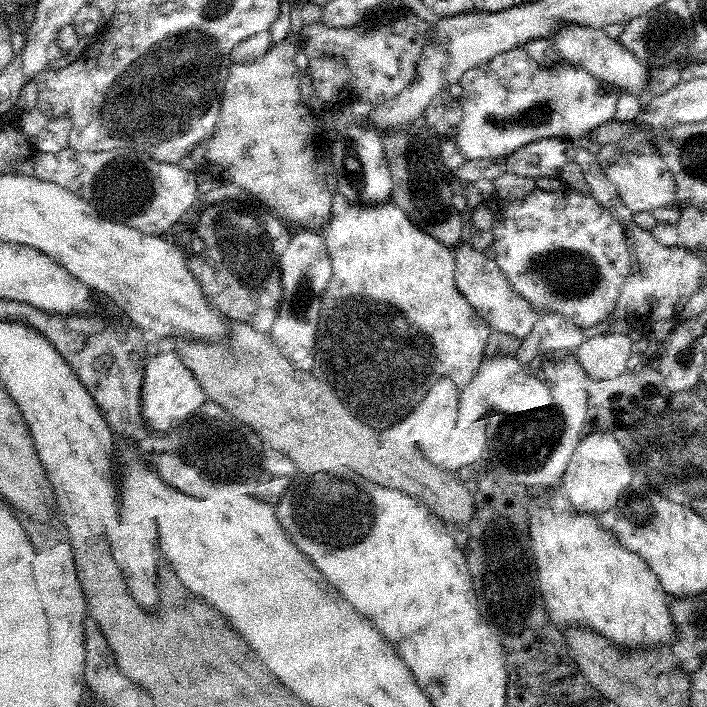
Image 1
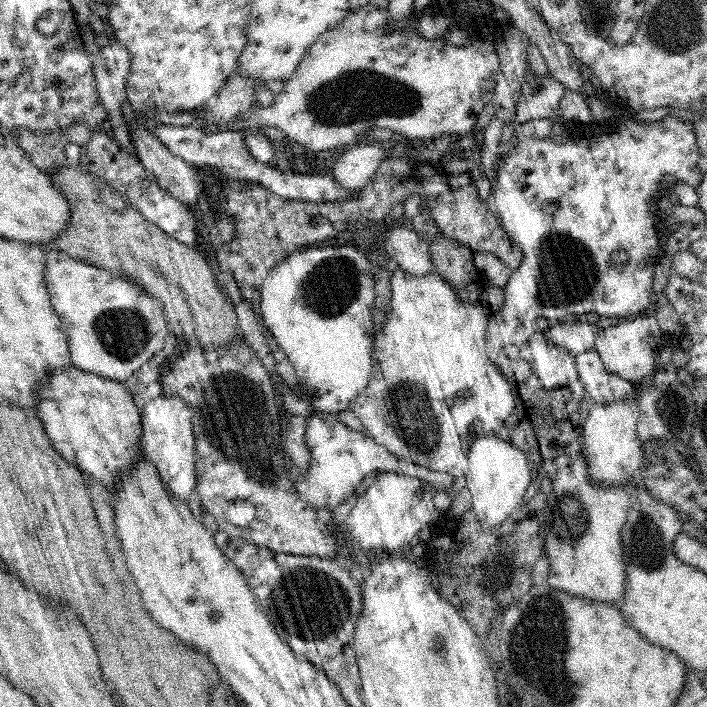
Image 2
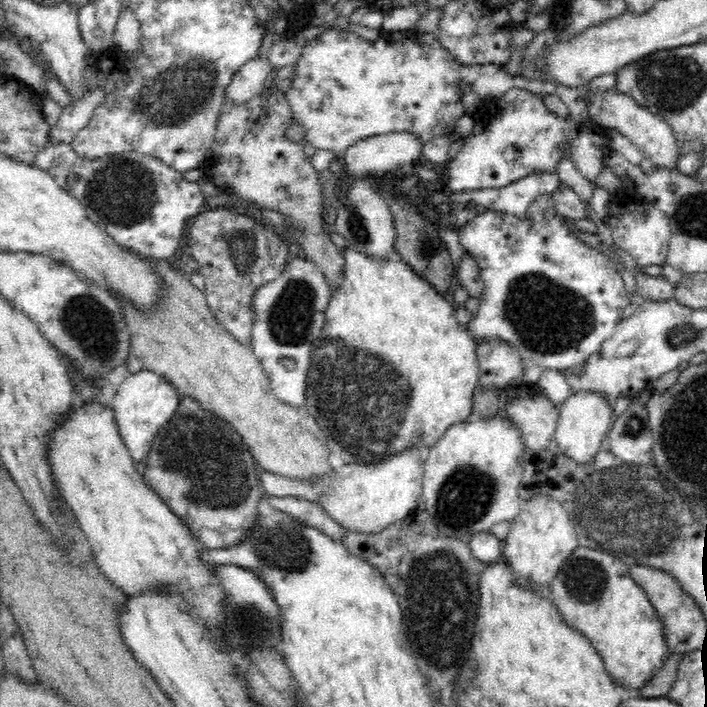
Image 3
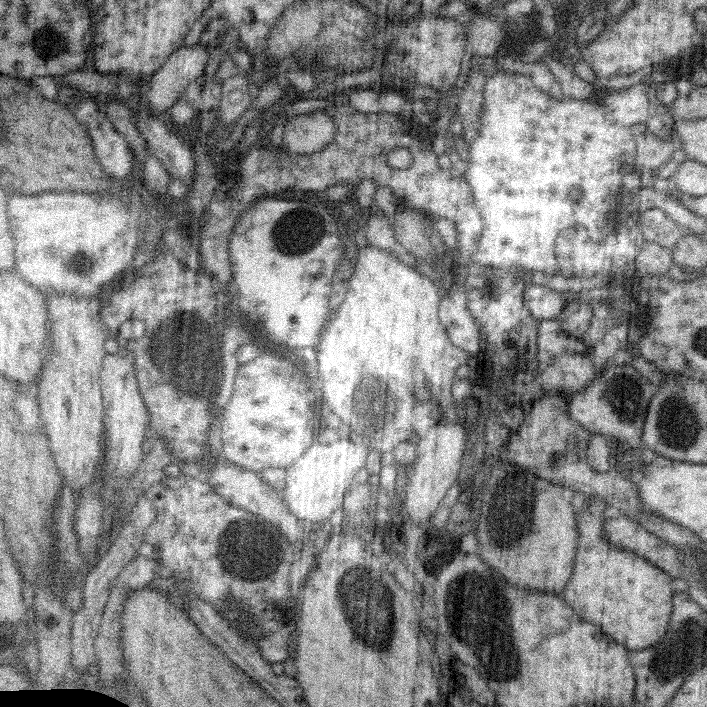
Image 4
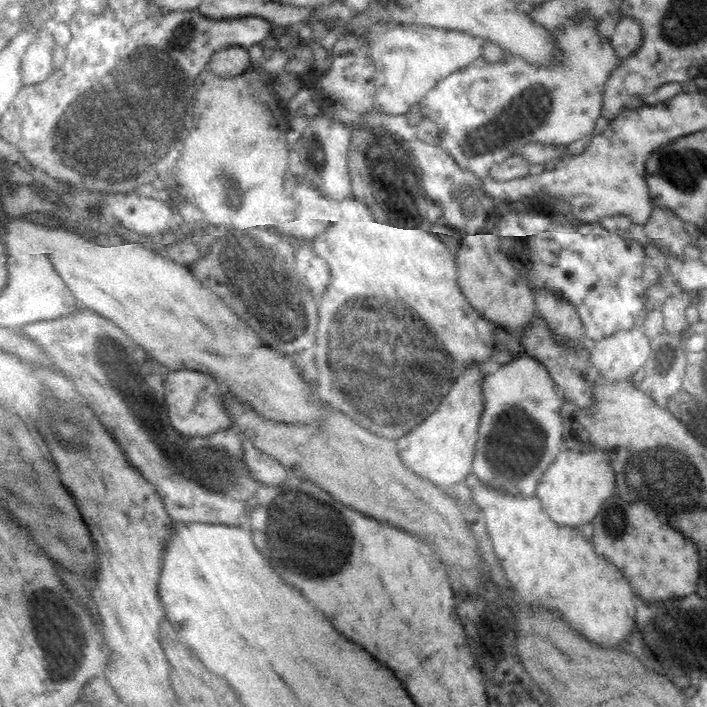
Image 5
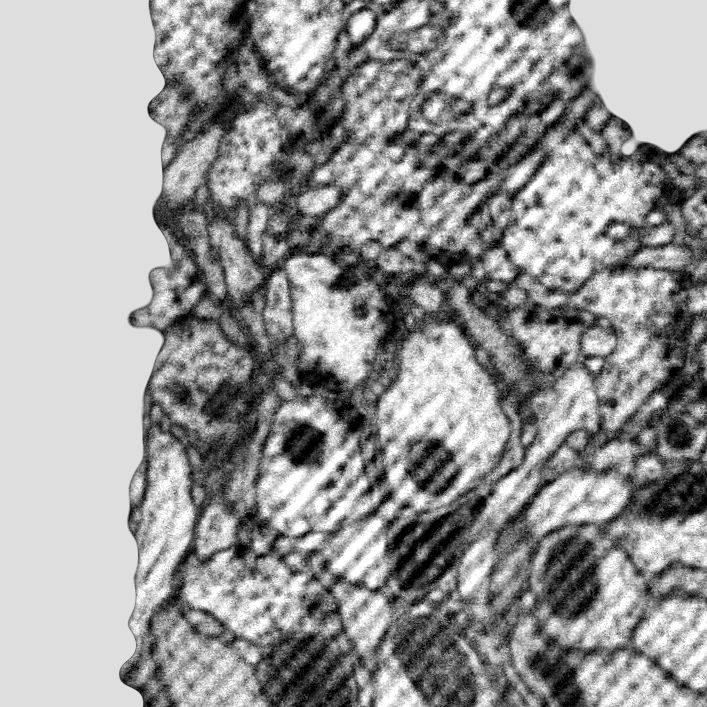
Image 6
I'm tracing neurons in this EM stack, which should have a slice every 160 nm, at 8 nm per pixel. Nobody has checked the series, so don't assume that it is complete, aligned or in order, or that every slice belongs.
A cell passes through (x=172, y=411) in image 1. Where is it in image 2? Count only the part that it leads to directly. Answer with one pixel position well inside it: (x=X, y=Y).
(x=167, y=424)

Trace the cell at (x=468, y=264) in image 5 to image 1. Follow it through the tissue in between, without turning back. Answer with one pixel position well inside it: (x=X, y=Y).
(x=478, y=278)

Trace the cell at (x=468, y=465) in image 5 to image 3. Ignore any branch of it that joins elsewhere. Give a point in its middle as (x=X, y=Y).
(x=362, y=499)

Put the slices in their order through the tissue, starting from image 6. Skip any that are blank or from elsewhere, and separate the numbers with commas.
6, 4, 2, 3, 1, 5

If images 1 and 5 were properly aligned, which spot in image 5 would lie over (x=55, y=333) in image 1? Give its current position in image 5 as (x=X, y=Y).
(x=66, y=359)

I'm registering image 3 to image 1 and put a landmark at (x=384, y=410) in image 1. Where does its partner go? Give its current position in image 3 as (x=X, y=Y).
(x=364, y=434)

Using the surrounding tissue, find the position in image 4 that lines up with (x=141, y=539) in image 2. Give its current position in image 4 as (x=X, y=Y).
(x=83, y=473)

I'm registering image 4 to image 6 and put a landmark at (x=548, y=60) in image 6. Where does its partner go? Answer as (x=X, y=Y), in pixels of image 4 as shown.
(x=522, y=22)

